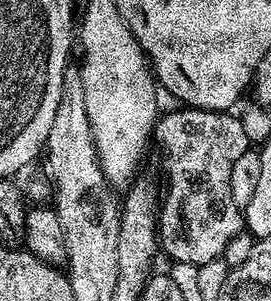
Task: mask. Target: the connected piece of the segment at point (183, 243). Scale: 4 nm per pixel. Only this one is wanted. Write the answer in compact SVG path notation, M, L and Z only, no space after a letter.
M182 107L175 112L162 114L154 126L154 140L163 144L165 155L165 173L167 175L167 191L163 193L161 211L158 214L158 240L162 252L165 252L172 258L171 261L176 264L199 266L203 263L210 262L211 259L217 258L224 254L227 243L244 230L244 212L235 203L231 192L231 170L234 166L235 159L239 159L243 152L250 148L251 142L249 136L243 128L240 118L233 113L222 110L209 109L190 109Z

